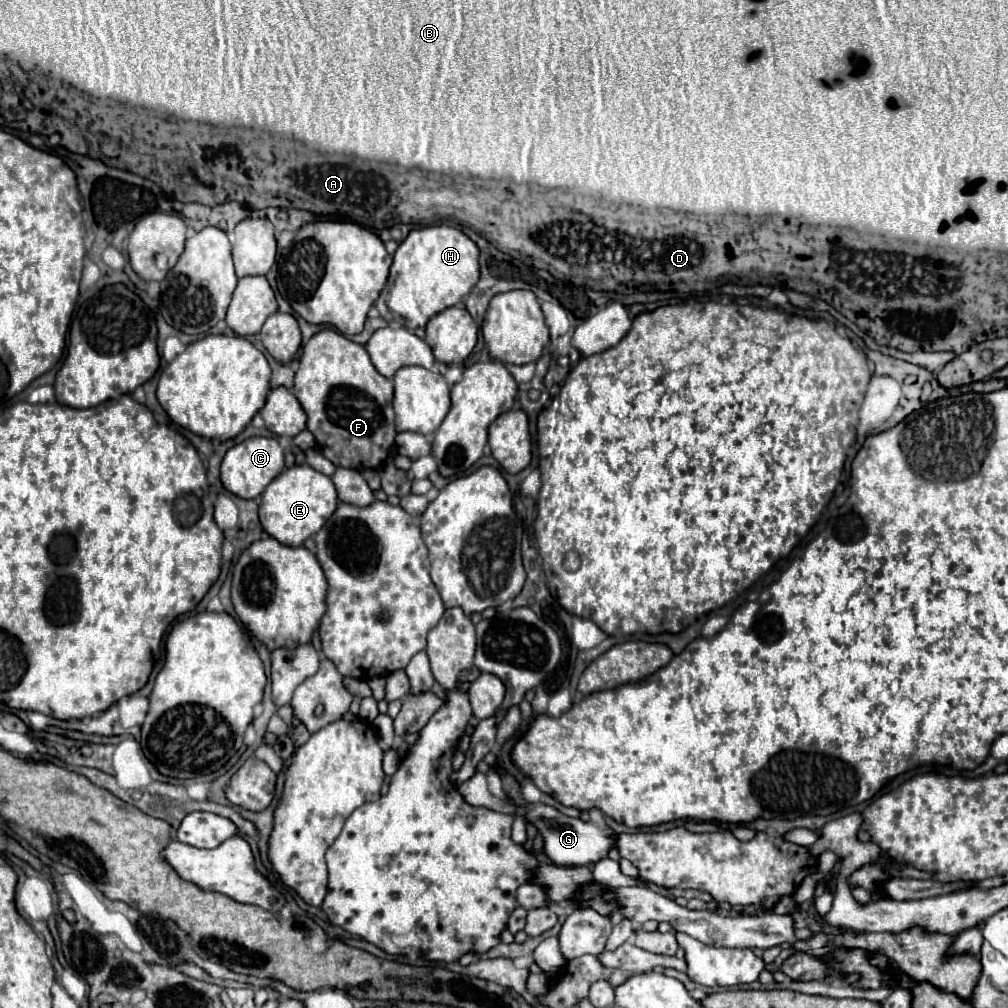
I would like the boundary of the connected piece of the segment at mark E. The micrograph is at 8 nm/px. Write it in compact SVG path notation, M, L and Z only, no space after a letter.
M308 463L294 465L290 469L284 469L262 493L260 503L260 523L264 531L286 545L302 545L310 535L318 533L320 527L330 519L338 505L336 487L332 479L316 469L312 469Z

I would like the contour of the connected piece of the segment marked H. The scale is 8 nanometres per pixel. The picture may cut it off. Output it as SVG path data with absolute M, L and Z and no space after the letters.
M432 225L432 227L424 227L424 229L412 229L410 235L398 245L398 249L394 253L394 263L392 263L390 273L396 275L396 279L392 285L388 285L384 289L384 293L376 305L380 305L380 311L388 321L402 317L404 325L412 331L416 327L426 327L430 317L460 303L462 297L468 295L470 289L476 285L476 281L480 277L479 255L480 251L476 247L476 243L470 237L466 237L460 229L454 229L448 225Z

